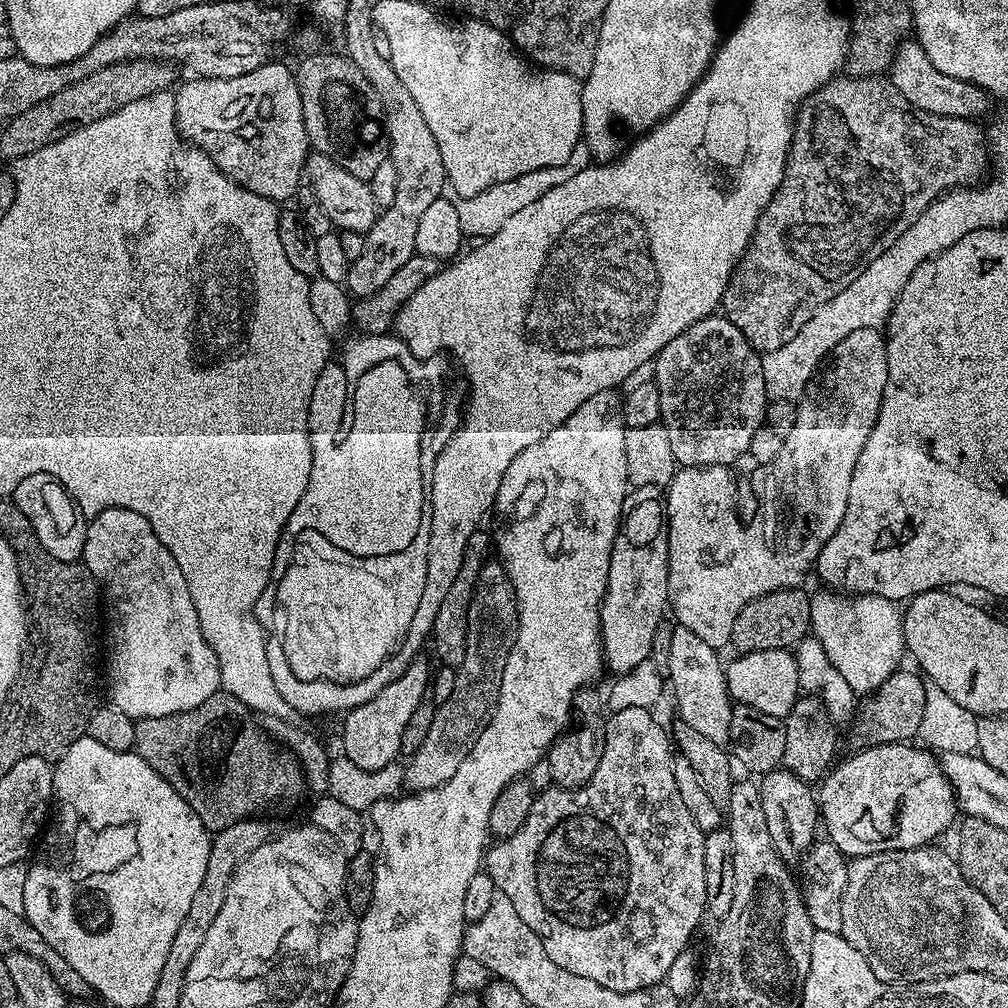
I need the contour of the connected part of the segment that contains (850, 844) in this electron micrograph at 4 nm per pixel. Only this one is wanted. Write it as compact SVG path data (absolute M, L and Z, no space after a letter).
M911 743L874 744L864 747L862 752L839 761L824 776L818 788L818 807L822 828L827 839L849 858L882 854L894 850L914 850L936 842L936 839L958 816L956 796L952 784L945 778L944 769L937 757L923 747L911 748Z

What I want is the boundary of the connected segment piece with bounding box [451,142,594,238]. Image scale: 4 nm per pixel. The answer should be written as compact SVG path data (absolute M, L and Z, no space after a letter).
M581 142L578 146L574 146L574 154L570 154L570 158L566 158L566 162L562 166L534 170L530 174L522 174L522 178L514 178L510 182L498 182L498 186L490 186L486 190L482 190L482 194L453 195L451 202L454 210L458 210L458 223L462 225L465 237L487 238L498 234L498 230L502 230L505 222L513 214L518 214L518 210L523 210L525 206L530 206L530 202L542 198L542 194L546 194L546 190L554 190L554 186L562 186L567 180L574 178L574 174L578 174L578 170L588 167L593 160L592 151L588 149L587 144Z

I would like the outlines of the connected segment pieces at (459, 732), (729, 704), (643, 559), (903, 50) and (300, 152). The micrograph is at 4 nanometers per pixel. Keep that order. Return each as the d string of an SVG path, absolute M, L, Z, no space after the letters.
M499 562L481 563L476 593L472 596L468 611L466 654L459 668L455 669L456 681L452 684L452 693L444 705L441 703L437 707L434 722L430 722L430 734L426 734L426 742L418 746L404 768L404 784L408 788L410 786L413 793L441 788L450 782L450 778L454 778L454 774L458 774L458 766L462 766L466 754L470 754L474 742L478 742L478 734L486 730L496 709L502 674L519 628L514 586L504 565Z
M679 626L673 627L673 629L672 637L668 640L666 676L670 681L670 692L676 695L676 708L680 711L679 719L686 726L698 730L698 734L710 738L710 742L721 746L727 745L731 738L730 722L734 701L731 694L728 693L725 661L720 661L721 653L717 649L706 646L706 642L702 642L702 638L698 638L698 634L694 634L694 630L686 630Z
M632 488L622 506L620 533L610 554L608 589L600 607L600 642L607 671L627 674L653 654L656 631L669 611L668 513L661 489Z
M905 39L897 48L896 57L892 60L890 79L898 94L902 94L902 98L906 98L910 106L926 110L935 116L953 116L975 121L980 118L976 116L984 116L988 112L988 93L970 82L962 82L958 78L950 78L950 74L942 74L942 70L937 70L934 62L926 58L926 50L922 50L922 46L915 39Z
M269 62L263 64L258 70L250 70L250 74L242 74L238 78L210 78L209 76L202 76L191 79L186 81L184 85L181 83L174 92L176 98L176 129L180 131L180 136L188 141L192 147L201 148L216 163L218 170L225 172L241 188L250 190L259 196L264 196L273 202L281 202L280 200L291 201L301 187L302 177L306 172L306 161L310 155L308 135L306 134L304 119L302 118L302 98L298 94L295 71L291 67L288 69L284 64Z

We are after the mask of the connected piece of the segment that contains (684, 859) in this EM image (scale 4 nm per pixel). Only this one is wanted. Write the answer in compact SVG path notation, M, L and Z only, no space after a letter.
M629 706L627 710L618 710L611 713L604 722L604 749L602 750L602 758L598 762L598 770L594 770L594 778L590 778L590 782L586 782L581 788L553 786L539 793L534 806L530 806L530 814L526 814L526 822L522 822L522 826L513 836L497 839L485 851L482 865L483 871L488 873L496 884L497 893L510 898L511 904L514 905L514 910L518 910L518 918L522 918L522 922L526 922L526 926L530 926L530 930L534 930L534 934L538 934L546 954L550 954L550 962L558 962L558 966L562 966L562 970L570 970L570 974L578 974L578 978L590 978L590 982L598 982L598 986L606 986L606 990L614 990L615 992L633 992L634 990L649 988L655 984L665 983L674 958L678 958L678 954L685 952L689 945L691 945L688 943L691 942L692 935L695 934L696 927L700 924L700 919L705 919L706 916L706 862L704 862L704 838L706 833L698 830L694 818L690 818L690 813L687 812L686 805L682 803L682 797L678 794L678 785L674 782L674 766L672 765L674 744L670 739L669 729L667 727L663 728L652 715L653 713L649 709L639 708L638 706Z

